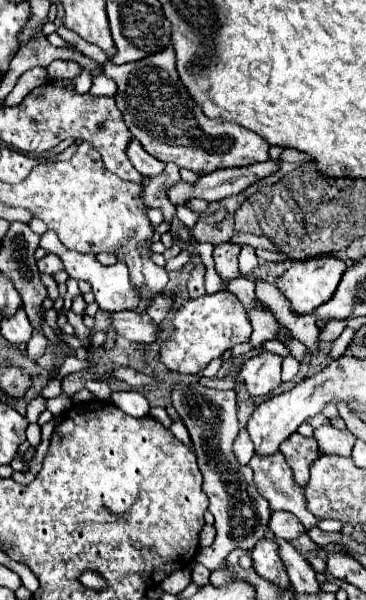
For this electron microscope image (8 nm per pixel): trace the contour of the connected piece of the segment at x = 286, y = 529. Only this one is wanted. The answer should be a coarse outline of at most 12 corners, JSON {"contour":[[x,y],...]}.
{"contour":[[275,511],[269,529],[275,537],[297,539],[305,527],[293,513]]}

